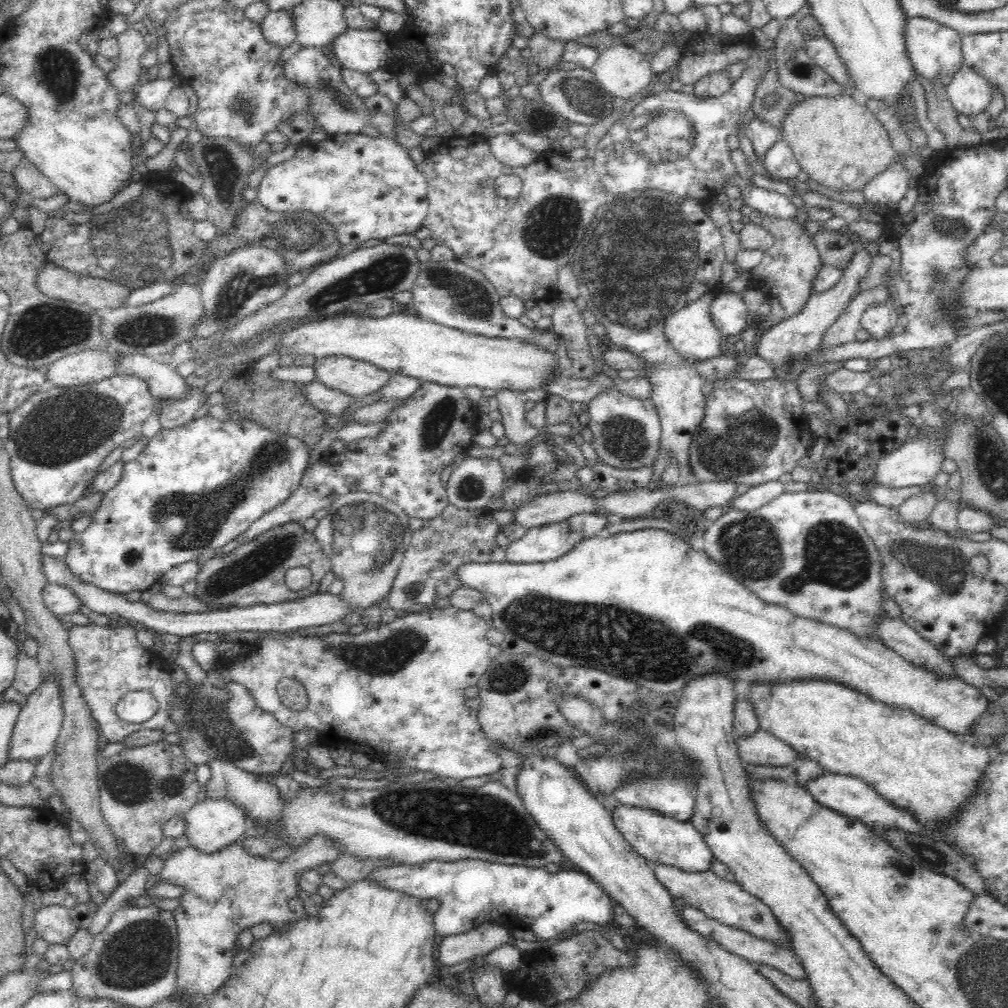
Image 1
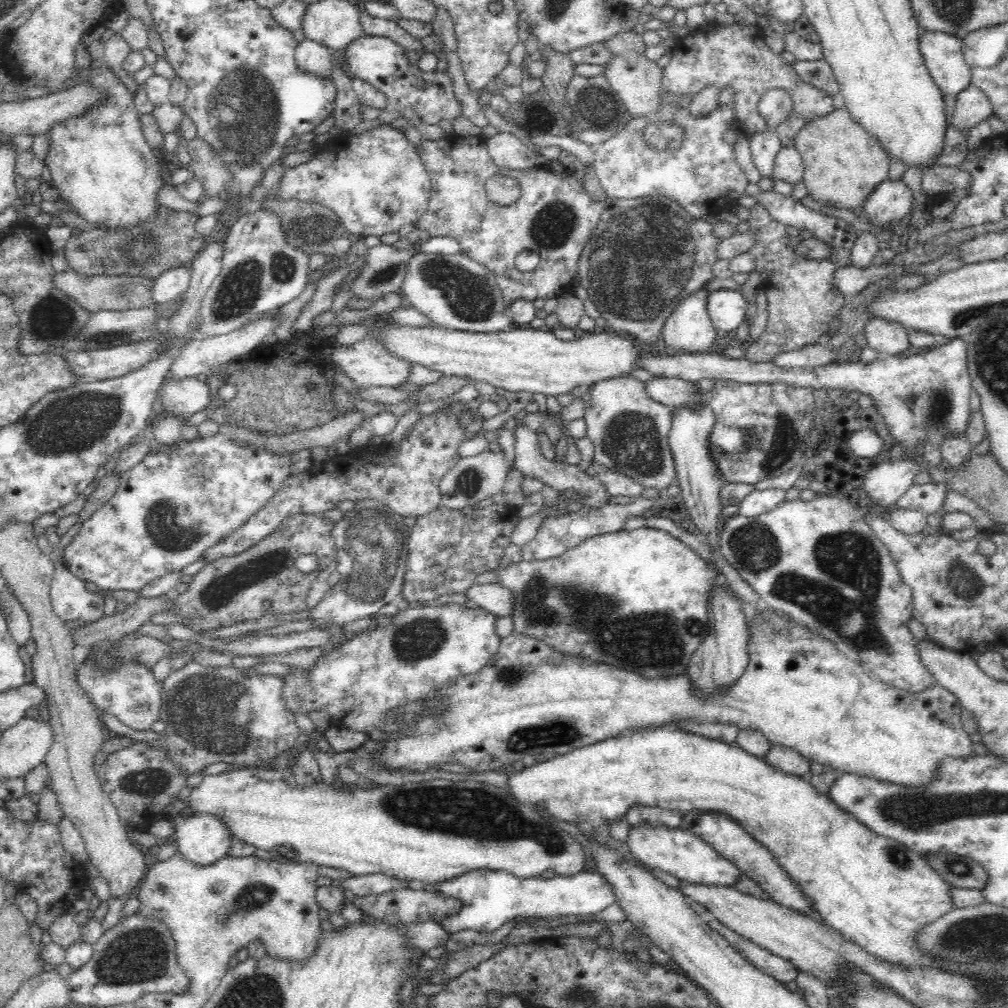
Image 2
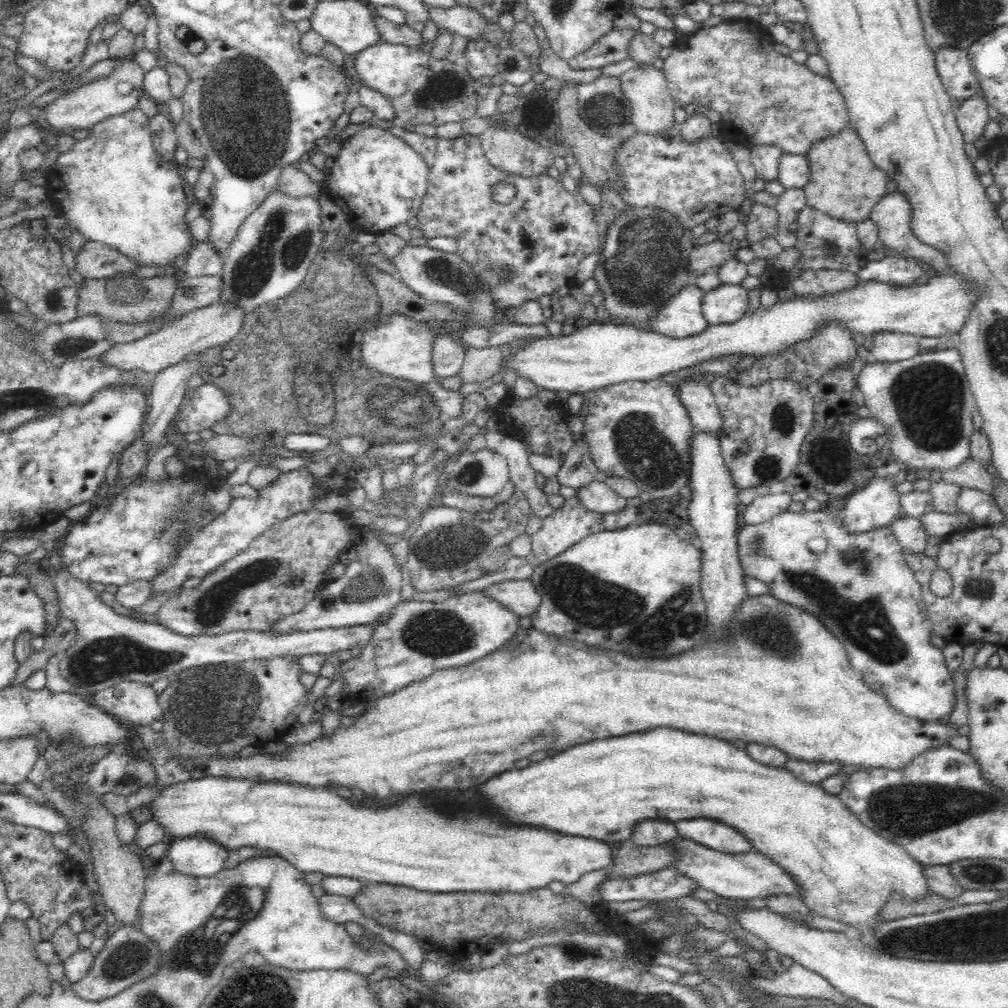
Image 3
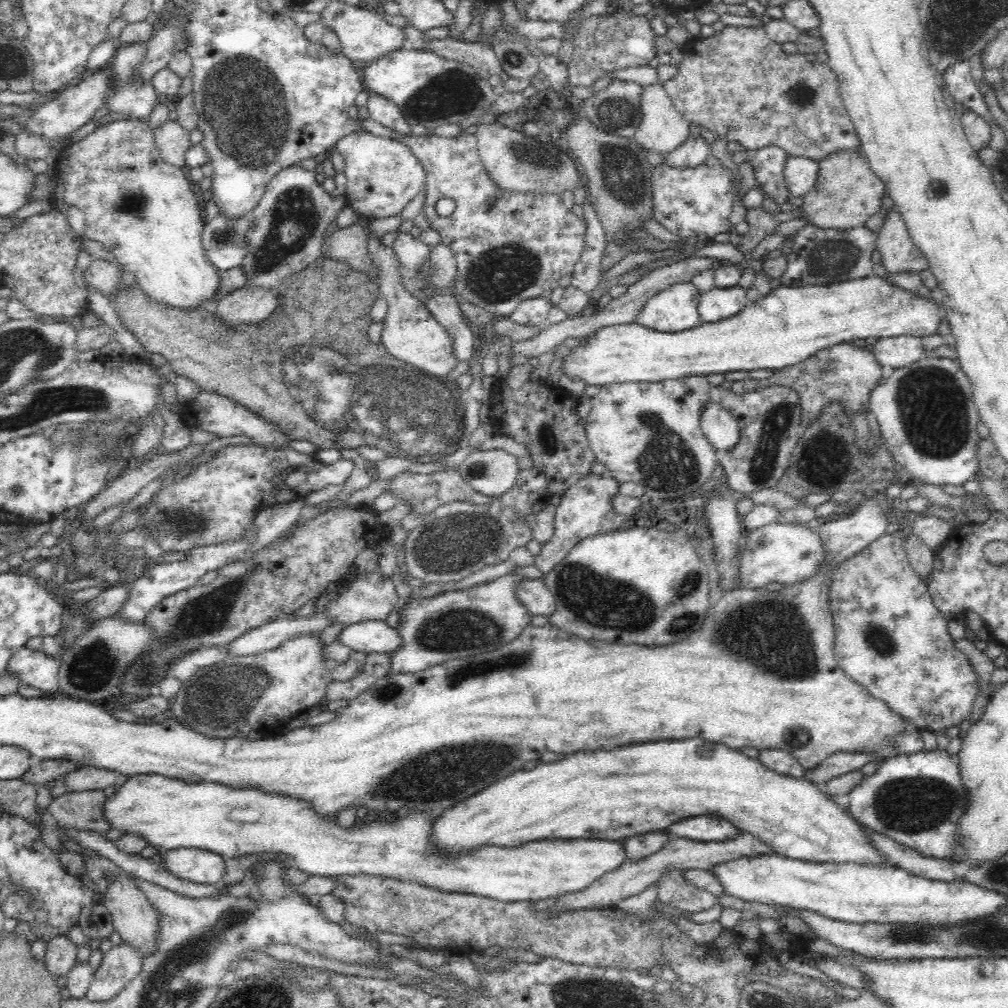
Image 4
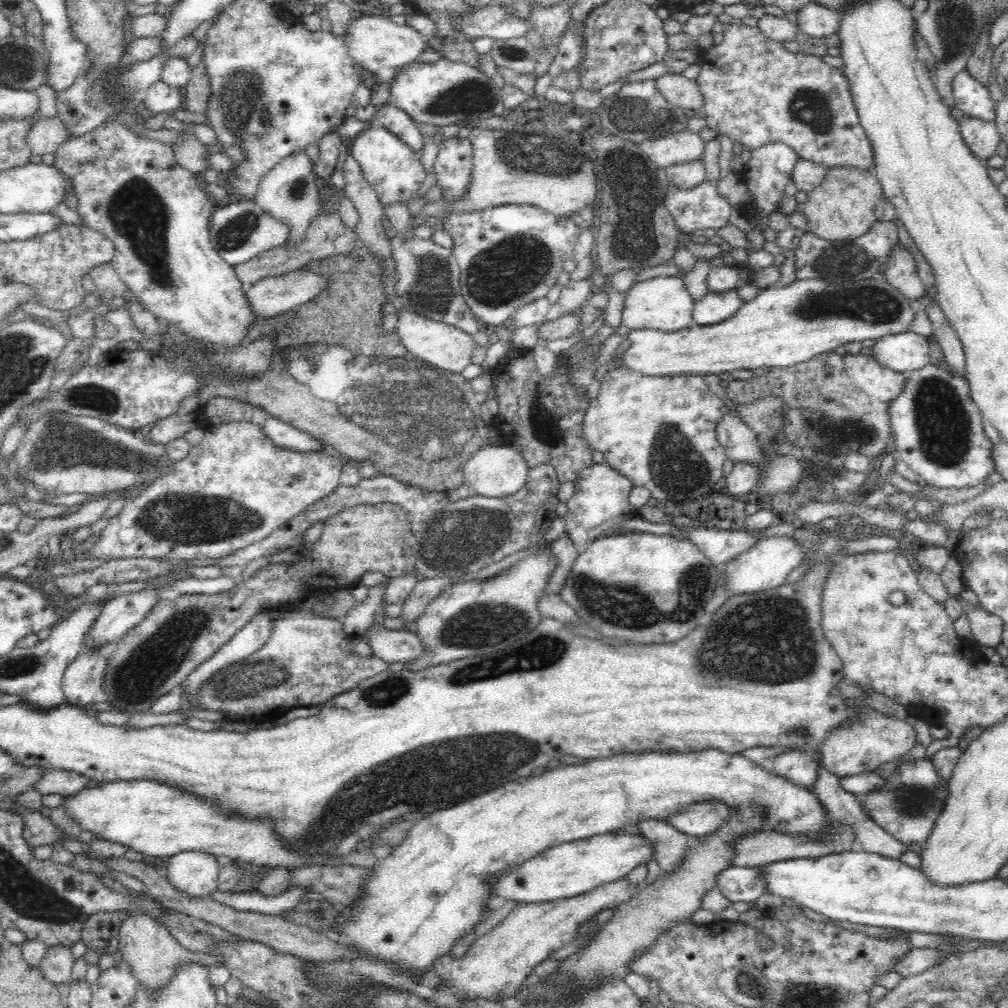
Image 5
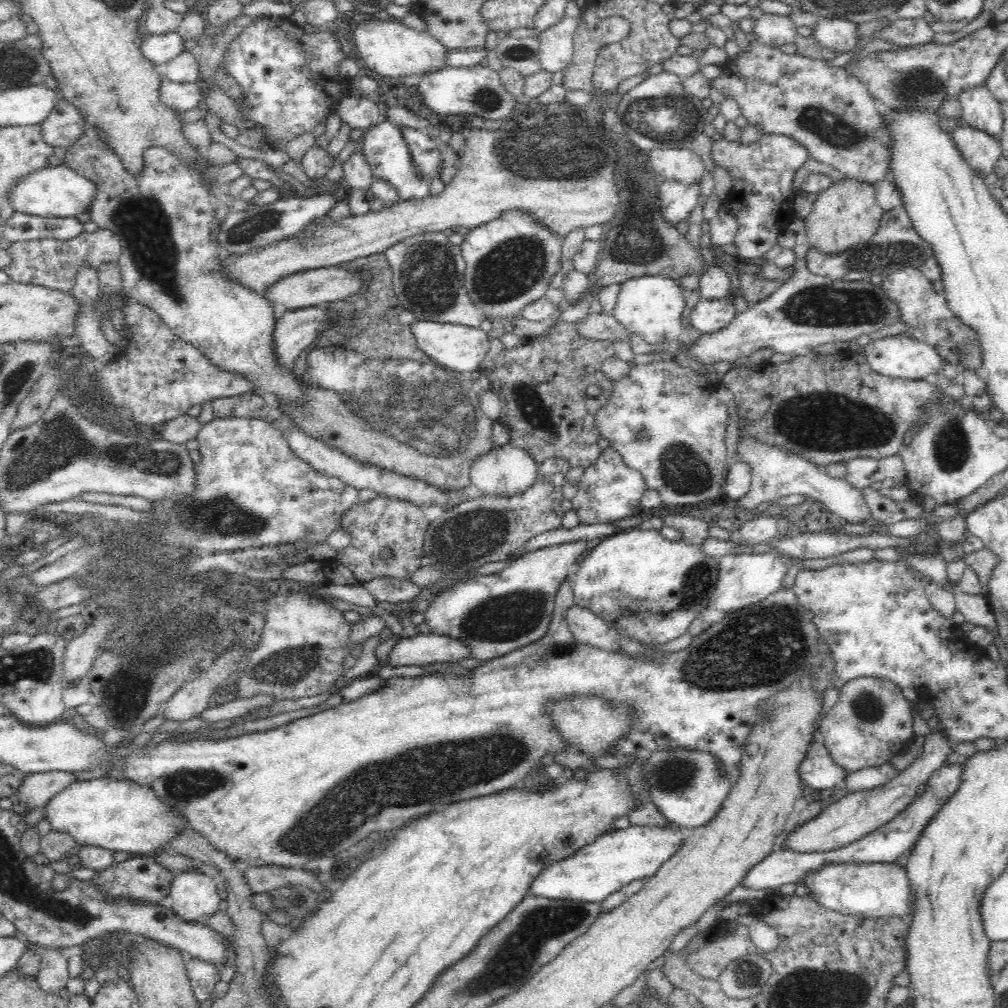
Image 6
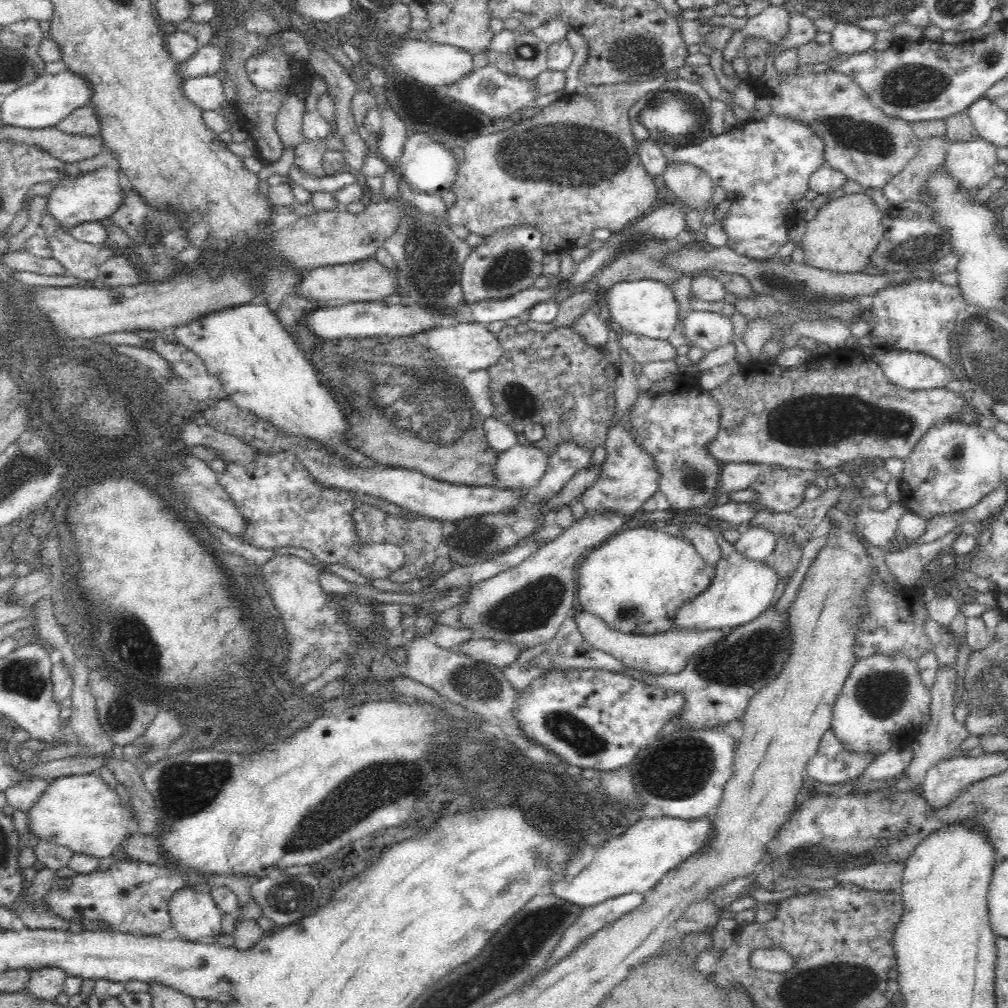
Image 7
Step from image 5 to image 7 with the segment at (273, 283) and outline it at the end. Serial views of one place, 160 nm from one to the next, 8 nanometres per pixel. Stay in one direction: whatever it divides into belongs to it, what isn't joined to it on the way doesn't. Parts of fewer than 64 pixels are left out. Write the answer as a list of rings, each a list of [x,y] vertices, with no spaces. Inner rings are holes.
[[[375,258],[360,260],[350,264],[334,264],[334,266],[324,266],[314,268],[305,272],[300,280],[295,292],[313,302],[327,305],[335,302],[354,303],[358,301],[380,301],[387,297],[395,299],[397,285],[399,284],[396,275],[388,273],[386,268],[382,268]]]

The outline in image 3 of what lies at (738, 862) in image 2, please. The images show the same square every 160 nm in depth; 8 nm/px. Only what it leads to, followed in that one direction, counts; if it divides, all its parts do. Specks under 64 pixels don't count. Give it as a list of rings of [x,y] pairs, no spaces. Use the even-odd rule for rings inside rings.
[[[690,818],[675,823],[679,836],[712,850],[730,853],[752,851],[752,844],[736,828],[711,818]]]

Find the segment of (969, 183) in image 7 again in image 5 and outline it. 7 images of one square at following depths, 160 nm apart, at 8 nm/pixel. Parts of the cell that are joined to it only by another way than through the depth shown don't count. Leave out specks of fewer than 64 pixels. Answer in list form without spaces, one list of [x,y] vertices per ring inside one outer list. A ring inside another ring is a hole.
[[[965,116],[959,120],[961,135],[967,147],[983,162],[996,154],[1001,136],[995,122]]]

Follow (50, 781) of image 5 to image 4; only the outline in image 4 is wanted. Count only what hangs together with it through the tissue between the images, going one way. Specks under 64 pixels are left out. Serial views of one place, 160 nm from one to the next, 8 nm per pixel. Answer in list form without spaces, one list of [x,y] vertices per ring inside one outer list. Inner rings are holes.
[[[80,767],[62,777],[68,789],[74,792],[104,790],[110,787],[116,790],[122,788],[128,779],[118,771],[96,767]]]

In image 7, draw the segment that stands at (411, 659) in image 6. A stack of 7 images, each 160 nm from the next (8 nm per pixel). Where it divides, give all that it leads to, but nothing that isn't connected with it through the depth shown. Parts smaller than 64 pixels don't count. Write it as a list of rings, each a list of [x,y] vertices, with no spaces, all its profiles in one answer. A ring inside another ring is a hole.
[[[472,637],[450,650],[454,653],[468,655],[468,657],[488,664],[495,664],[497,667],[508,666],[516,660],[516,654],[520,654],[520,647],[516,643],[494,641]]]

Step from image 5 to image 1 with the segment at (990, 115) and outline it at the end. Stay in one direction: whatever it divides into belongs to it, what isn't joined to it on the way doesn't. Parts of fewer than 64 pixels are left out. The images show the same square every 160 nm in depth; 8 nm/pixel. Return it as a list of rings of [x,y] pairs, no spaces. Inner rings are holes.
[[[912,16],[907,18],[907,24],[904,28],[904,47],[906,55],[912,63],[914,70],[924,79],[940,80],[942,84],[949,82],[954,72],[962,66],[964,62],[961,51],[961,35],[952,28],[947,28],[937,21],[924,19],[922,16]]]

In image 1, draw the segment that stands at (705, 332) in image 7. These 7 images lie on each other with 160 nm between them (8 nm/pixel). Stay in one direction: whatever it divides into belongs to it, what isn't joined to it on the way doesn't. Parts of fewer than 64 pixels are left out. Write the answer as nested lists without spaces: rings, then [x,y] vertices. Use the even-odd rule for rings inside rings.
[[[715,293],[710,314],[714,326],[724,338],[730,334],[742,333],[753,324],[740,293]]]

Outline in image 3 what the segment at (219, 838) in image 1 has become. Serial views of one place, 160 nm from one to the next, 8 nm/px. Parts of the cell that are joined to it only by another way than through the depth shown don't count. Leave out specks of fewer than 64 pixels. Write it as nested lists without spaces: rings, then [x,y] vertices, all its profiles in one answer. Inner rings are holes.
[[[201,834],[174,839],[166,852],[169,864],[182,874],[212,876],[224,868],[229,850]]]

